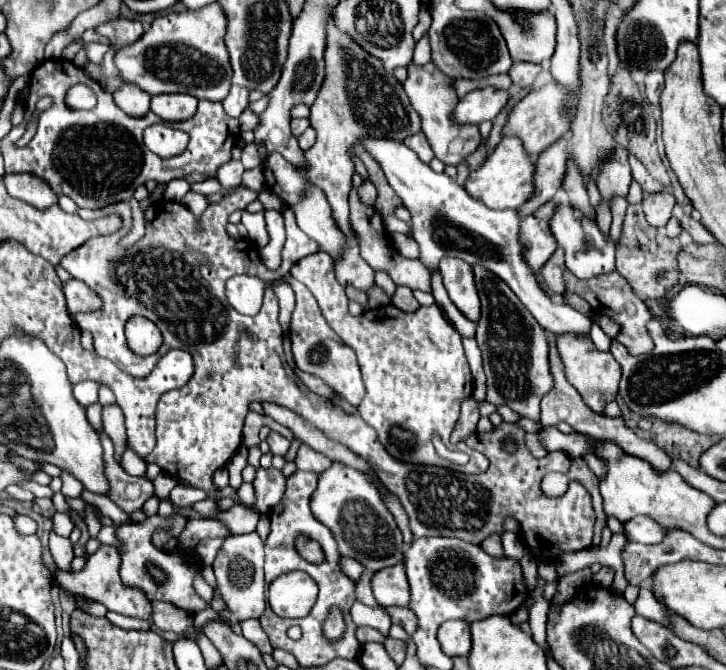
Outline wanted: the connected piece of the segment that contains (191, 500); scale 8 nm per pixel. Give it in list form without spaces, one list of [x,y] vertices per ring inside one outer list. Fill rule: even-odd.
[[[176,485],[176,487],[170,491],[170,499],[176,503],[176,507],[192,509],[192,505],[194,505],[196,501],[208,499],[208,495],[206,495],[202,489],[192,489],[192,487]]]

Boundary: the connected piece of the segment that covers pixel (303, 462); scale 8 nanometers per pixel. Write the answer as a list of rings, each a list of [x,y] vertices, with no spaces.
[[[302,445],[300,447],[300,451],[298,451],[298,455],[296,455],[296,465],[298,465],[298,469],[302,469],[302,471],[312,471],[312,473],[322,473],[322,471],[326,471],[326,467],[330,467],[332,465],[332,461],[326,457],[326,455],[322,455],[322,453],[316,453],[316,451],[312,451],[312,449],[308,449],[306,445]]]

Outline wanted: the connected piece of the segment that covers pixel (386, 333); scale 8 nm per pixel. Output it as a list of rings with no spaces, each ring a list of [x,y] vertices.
[[[324,251],[298,261],[298,265],[290,269],[290,275],[312,291],[328,325],[358,355],[366,385],[366,397],[358,405],[358,413],[378,431],[378,439],[386,451],[402,463],[436,467],[452,465],[436,455],[432,437],[438,435],[444,445],[454,449],[450,433],[462,401],[472,395],[472,375],[464,355],[462,337],[440,307],[430,305],[404,313],[394,305],[384,305],[374,309],[374,313],[366,311],[360,317],[352,317],[348,313],[344,287],[336,281],[332,259]]]

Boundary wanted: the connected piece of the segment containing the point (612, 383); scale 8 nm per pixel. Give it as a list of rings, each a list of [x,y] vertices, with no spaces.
[[[558,335],[556,349],[564,363],[564,373],[566,373],[568,383],[580,393],[580,397],[592,411],[602,413],[604,405],[614,401],[618,395],[618,385],[620,385],[620,377],[622,377],[618,361],[612,357],[612,353],[602,353],[602,351],[594,349],[594,343],[588,337]]]

